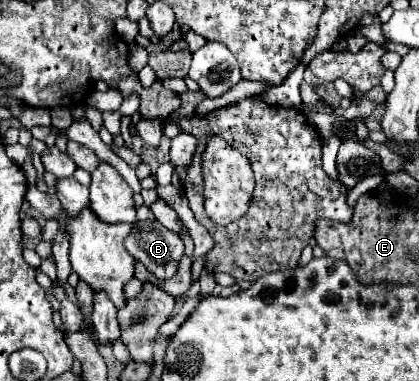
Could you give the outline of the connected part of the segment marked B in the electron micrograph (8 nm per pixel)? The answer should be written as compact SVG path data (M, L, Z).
M136 221L124 247L158 279L170 279L184 255L182 239L158 221Z

